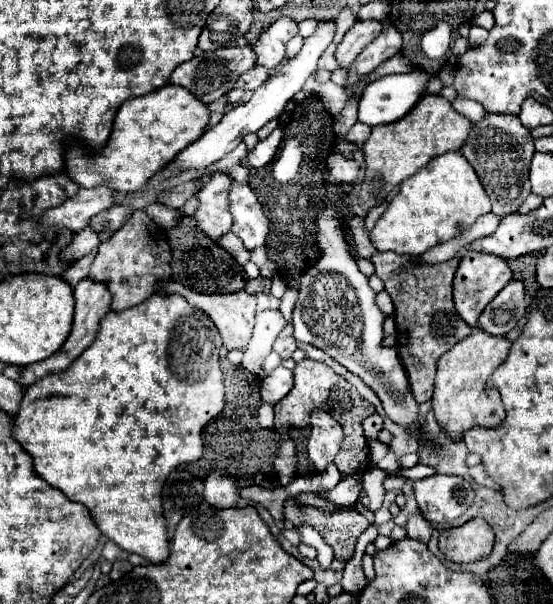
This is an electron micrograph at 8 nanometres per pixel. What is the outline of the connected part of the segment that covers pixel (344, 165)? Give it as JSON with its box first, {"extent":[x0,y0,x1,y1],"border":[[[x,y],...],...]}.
{"extent":[331,152,359,184],"border":[[[333,152],[331,154],[331,176],[341,182],[341,184],[351,184],[355,182],[359,172],[359,164],[355,160],[347,160],[341,154]]]}

